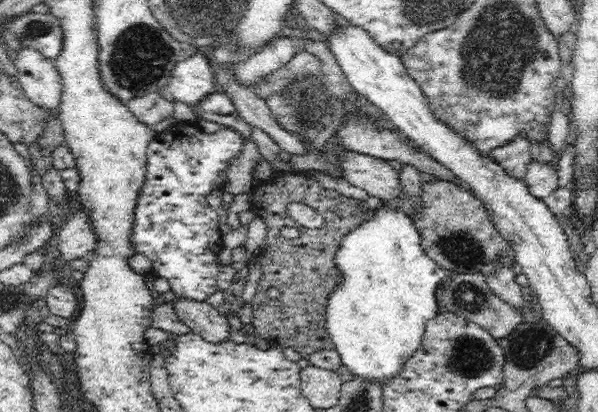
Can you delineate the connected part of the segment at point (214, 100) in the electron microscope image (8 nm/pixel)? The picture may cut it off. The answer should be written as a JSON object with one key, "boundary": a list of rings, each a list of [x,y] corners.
{"boundary":[[[219,88],[196,102],[192,108],[198,119],[214,121],[223,127],[232,128],[240,132],[245,140],[250,140],[251,125],[236,111],[232,98]]]}

